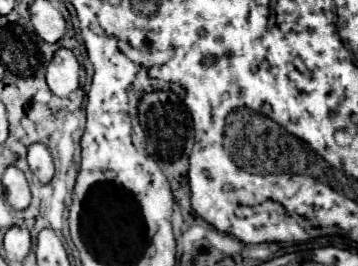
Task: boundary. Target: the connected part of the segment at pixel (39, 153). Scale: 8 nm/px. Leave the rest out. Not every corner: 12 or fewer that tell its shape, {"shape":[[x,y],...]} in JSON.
{"shape":[[34,143],[28,163],[40,183],[54,177],[54,163],[48,147]]}

